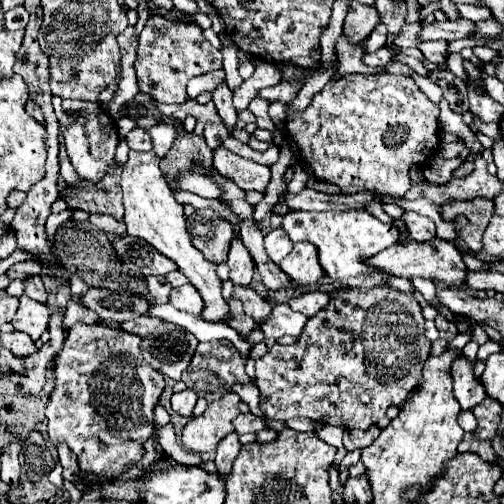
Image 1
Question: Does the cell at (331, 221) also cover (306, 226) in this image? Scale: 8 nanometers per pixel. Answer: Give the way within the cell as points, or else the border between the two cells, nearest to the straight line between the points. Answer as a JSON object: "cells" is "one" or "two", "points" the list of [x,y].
{"cells":"one","points":[[318,228]]}

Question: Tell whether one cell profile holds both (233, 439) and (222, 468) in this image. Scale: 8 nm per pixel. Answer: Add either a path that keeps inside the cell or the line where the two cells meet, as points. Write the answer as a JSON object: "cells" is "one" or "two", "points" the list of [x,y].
{"cells":"one","points":[[227,452]]}

